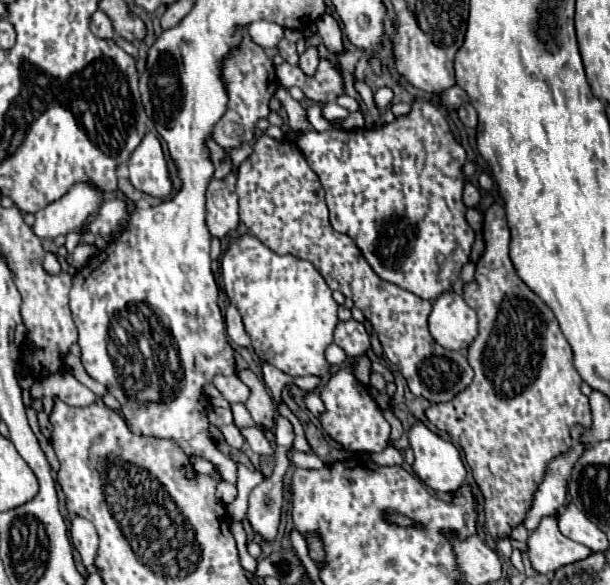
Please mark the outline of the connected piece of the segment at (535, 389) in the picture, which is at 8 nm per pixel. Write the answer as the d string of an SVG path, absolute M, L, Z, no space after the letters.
M493 204L485 212L485 254L477 262L475 280L465 284L465 302L479 316L479 334L469 346L469 364L475 370L475 378L469 388L457 394L449 402L439 402L427 408L427 418L441 430L449 432L455 442L461 444L465 458L473 470L475 482L483 494L485 528L493 538L509 536L511 528L519 526L525 512L531 506L533 492L545 476L545 466L551 458L565 452L573 442L569 428L581 424L591 428L593 418L589 412L589 398L581 392L581 376L573 368L573 350L565 340L557 318L551 308L517 276L509 258L511 230L507 226L505 210Z

